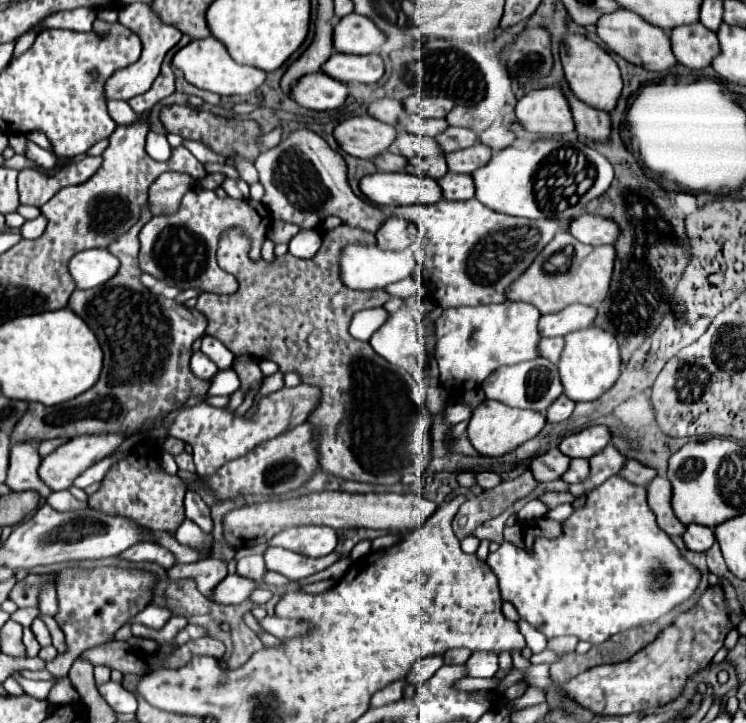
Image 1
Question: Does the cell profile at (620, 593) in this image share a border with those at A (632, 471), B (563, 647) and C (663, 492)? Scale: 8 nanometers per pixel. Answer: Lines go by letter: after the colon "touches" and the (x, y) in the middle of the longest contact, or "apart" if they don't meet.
A: touches (631, 482)
B: touches (564, 635)
C: touches (655, 514)

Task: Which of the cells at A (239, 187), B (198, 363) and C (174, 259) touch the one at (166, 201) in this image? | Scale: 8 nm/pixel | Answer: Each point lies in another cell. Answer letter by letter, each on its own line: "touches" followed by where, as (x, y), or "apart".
A: apart
B: apart
C: touches (178, 203)

